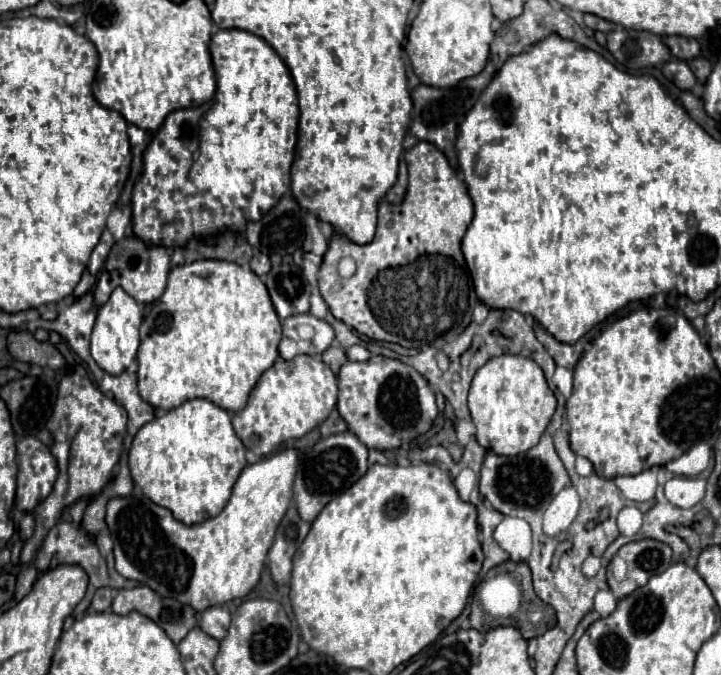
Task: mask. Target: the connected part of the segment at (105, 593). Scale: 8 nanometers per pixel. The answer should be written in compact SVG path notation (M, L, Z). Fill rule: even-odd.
M98 588L98 592L94 594L94 600L90 604L90 610L94 610L94 612L108 610L110 604L112 604L112 598L114 598L112 588Z

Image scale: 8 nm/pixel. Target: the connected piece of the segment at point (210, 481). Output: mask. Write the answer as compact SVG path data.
M194 398L194 400L186 400L178 408L168 410L164 416L144 424L132 440L128 463L134 484L138 484L152 502L172 510L172 514L180 522L196 524L222 512L222 508L226 506L232 494L232 486L236 478L246 466L246 456L244 456L244 444L236 436L228 412L218 408L210 400Z

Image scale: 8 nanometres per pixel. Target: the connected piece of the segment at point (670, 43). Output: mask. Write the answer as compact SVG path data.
M666 36L664 38L666 46L670 48L674 58L682 58L682 60L692 60L696 56L700 56L700 44L696 38L684 38L684 36Z

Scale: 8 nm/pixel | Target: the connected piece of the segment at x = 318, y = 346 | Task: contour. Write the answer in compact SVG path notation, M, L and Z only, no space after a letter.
M310 312L282 320L282 328L284 334L278 346L278 354L284 360L292 360L298 354L320 356L334 340L332 326Z

